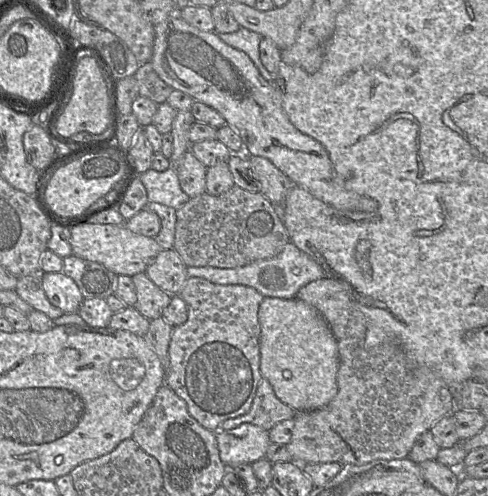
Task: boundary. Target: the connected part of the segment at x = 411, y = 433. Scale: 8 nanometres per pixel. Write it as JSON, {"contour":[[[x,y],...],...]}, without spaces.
{"contour":[[[331,277],[315,280],[303,286],[295,298],[316,308],[327,322],[337,341],[339,367],[336,377],[338,392],[333,400],[323,408],[297,412],[293,417],[292,437],[286,445],[292,462],[300,465],[337,462],[343,466],[408,458],[418,437],[456,409],[452,390],[428,367],[409,366],[402,348],[396,342],[386,341],[373,348],[365,347],[367,320],[346,281]]]}

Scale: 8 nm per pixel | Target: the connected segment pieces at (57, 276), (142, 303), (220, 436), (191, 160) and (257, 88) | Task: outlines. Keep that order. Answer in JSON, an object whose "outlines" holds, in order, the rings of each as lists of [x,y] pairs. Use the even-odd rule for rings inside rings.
{"outlines":[[[[63,272],[43,275],[43,289],[48,300],[64,314],[78,313],[84,297],[76,282]]],[[[145,272],[135,274],[132,280],[137,294],[134,308],[149,320],[161,317],[172,295],[154,284]]],[[[250,423],[214,432],[220,459],[228,469],[265,458],[271,444],[269,431]]],[[[189,150],[176,164],[175,170],[181,189],[194,198],[206,192],[207,167]]],[[[178,14],[155,24],[154,31],[150,63],[155,72],[173,89],[216,110],[240,135],[246,153],[268,159],[297,186],[338,210],[377,209],[374,199],[345,187],[321,143],[294,127],[283,108],[279,90],[272,81],[263,78],[246,53],[227,45],[215,31],[201,31]]]]}

